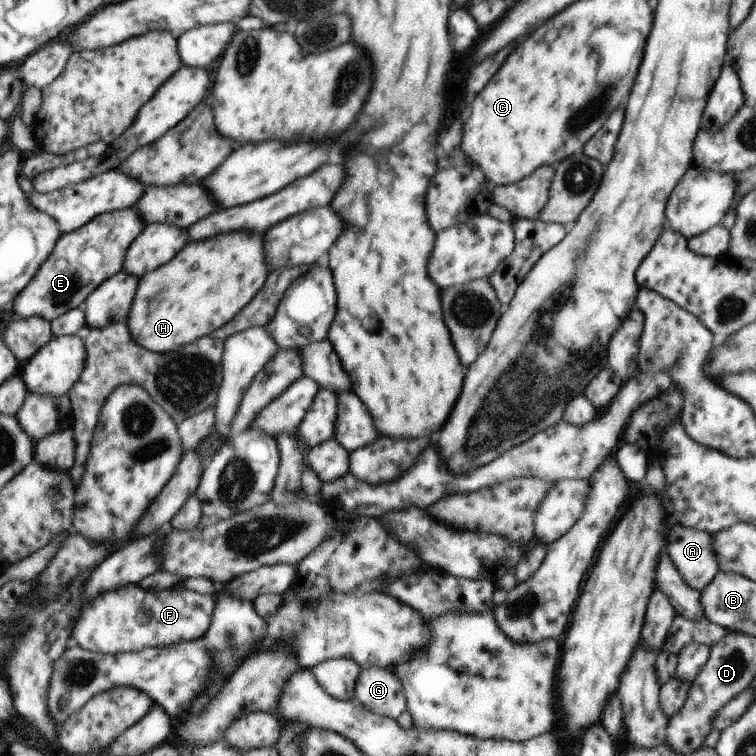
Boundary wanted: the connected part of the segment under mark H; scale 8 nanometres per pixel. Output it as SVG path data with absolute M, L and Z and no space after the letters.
M236 231L226 233L226 238L208 238L208 240L190 241L182 247L182 250L169 260L168 263L158 267L156 270L146 273L143 277L139 278L138 288L135 292L135 297L131 306L131 310L127 315L126 321L129 325L129 331L132 338L146 350L152 351L153 353L166 354L166 352L177 351L178 348L192 344L196 338L202 338L212 334L214 330L218 330L220 326L224 326L226 322L230 322L236 314L240 312L246 306L255 294L260 290L260 287L266 282L266 277L270 272L265 258L265 250L263 249L263 236L258 233L251 233L250 231Z

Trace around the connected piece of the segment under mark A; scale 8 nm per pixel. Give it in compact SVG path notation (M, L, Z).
M680 524L668 532L668 556L681 577L699 591L711 583L719 571L712 538L709 532L684 528Z

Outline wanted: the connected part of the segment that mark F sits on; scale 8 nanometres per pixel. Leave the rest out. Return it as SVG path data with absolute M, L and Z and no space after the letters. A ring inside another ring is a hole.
M137 584L121 586L85 602L75 620L71 642L87 651L116 654L200 639L211 623L212 598L190 589L153 591Z

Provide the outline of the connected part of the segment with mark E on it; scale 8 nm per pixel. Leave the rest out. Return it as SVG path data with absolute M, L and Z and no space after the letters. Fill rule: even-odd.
M120 209L94 217L74 232L60 235L52 254L40 266L36 282L16 297L16 306L10 309L22 319L41 316L52 322L70 309L82 307L87 296L106 279L123 270L123 262L133 240L141 233L145 224L134 210Z

